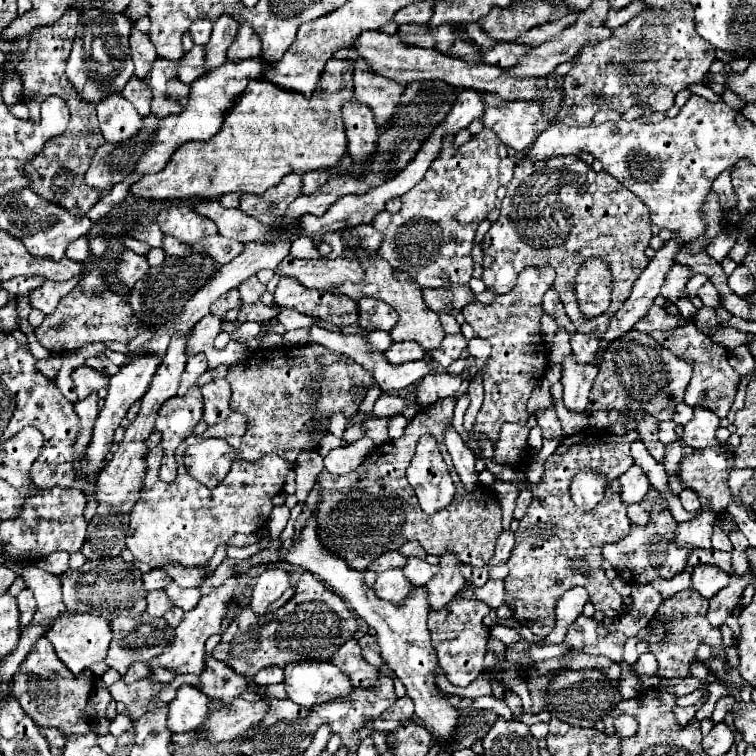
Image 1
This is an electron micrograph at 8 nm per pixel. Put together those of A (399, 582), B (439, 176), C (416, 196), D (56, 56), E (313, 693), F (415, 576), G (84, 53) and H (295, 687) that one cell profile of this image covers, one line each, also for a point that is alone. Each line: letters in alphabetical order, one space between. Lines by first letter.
A
B C
D
E H
F
G

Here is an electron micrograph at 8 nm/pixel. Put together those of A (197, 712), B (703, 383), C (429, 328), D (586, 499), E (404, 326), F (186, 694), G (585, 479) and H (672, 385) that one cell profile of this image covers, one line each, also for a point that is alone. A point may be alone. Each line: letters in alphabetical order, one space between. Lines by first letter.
A F
B
C E
D G
H

